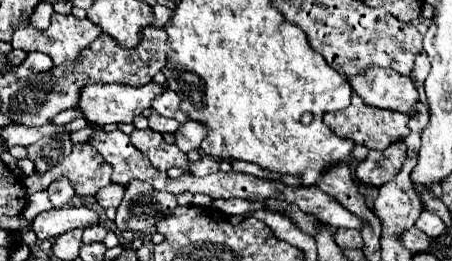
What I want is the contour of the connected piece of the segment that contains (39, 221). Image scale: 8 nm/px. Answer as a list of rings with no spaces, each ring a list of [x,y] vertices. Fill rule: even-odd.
[[[67,207],[67,209],[49,209],[39,213],[33,219],[33,231],[39,241],[53,241],[59,235],[75,229],[87,229],[99,225],[99,215],[89,207]]]

